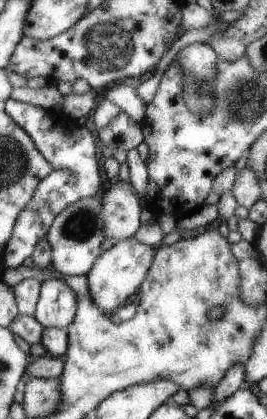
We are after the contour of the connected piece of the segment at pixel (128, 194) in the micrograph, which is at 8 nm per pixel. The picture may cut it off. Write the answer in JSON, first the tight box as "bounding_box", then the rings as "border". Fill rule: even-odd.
{"bounding_box":[102,180,143,240],"border":[[[115,180],[102,198],[104,234],[108,240],[124,240],[140,228],[143,207],[130,182]]]}

